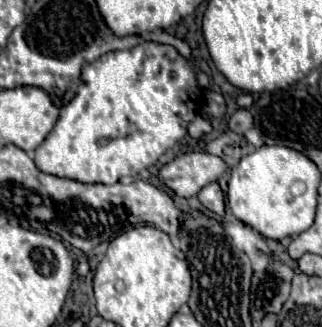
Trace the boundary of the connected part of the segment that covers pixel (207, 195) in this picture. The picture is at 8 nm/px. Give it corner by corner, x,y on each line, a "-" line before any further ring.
210,183
210,185
202,187
198,193
198,199
206,209
216,213
218,217
224,217
224,193
218,187
218,183

